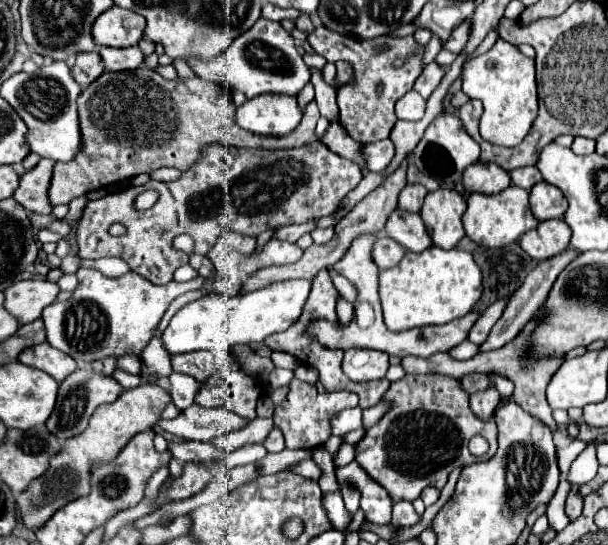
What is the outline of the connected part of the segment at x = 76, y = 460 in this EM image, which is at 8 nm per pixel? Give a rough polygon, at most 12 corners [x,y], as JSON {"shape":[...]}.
{"shape":[[141,383],[105,403],[17,497],[39,529],[89,493],[89,465],[151,429],[171,395]]}

